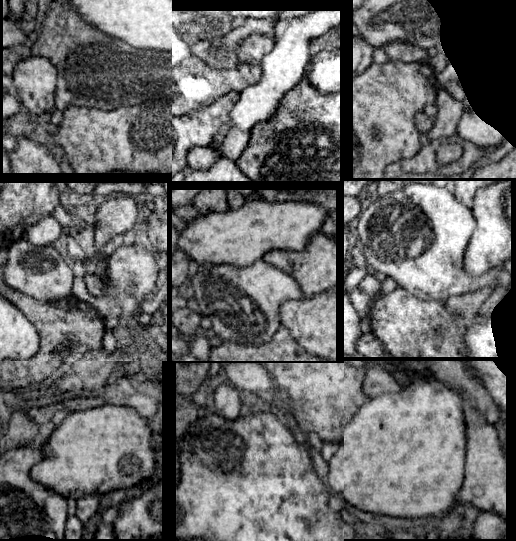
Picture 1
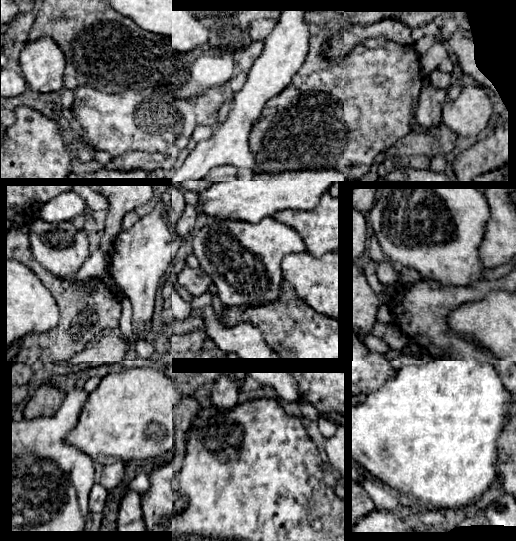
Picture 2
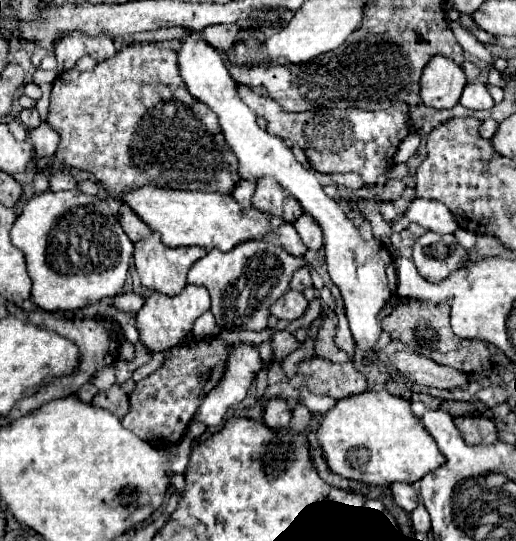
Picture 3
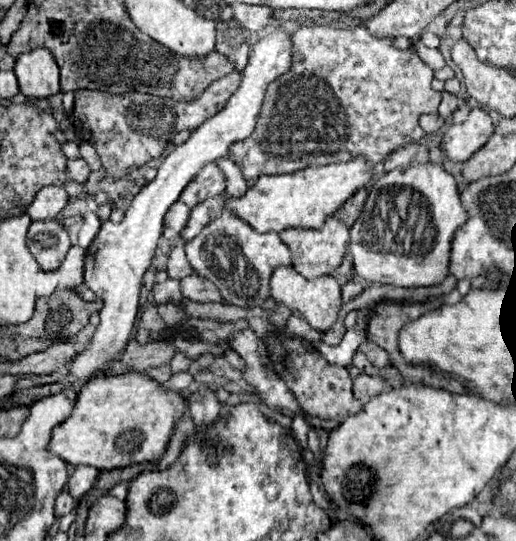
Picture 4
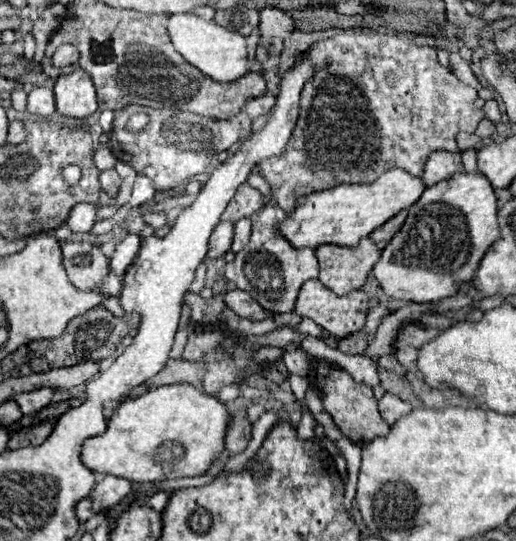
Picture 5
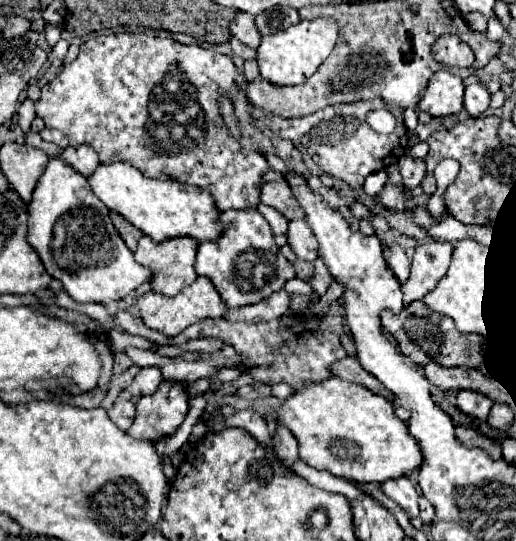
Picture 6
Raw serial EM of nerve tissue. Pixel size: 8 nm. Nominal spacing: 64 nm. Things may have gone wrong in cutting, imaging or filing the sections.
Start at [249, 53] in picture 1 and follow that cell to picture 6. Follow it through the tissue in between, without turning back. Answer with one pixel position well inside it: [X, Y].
[242, 26]

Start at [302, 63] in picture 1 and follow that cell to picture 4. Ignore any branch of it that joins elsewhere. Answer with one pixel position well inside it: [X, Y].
[116, 263]

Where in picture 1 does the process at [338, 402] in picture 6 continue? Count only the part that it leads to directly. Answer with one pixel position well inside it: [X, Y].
[99, 450]

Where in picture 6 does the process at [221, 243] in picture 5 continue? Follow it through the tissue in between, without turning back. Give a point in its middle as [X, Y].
[301, 241]

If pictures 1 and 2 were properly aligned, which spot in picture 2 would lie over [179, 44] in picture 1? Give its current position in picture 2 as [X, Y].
[192, 24]

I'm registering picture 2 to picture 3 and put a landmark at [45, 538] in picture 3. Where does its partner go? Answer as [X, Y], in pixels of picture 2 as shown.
[472, 503]

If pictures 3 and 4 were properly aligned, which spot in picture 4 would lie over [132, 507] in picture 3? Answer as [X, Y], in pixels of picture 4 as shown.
[353, 489]

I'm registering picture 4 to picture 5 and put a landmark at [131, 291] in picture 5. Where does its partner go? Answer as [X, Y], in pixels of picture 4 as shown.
[93, 274]

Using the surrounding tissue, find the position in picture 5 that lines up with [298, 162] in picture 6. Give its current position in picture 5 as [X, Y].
[222, 165]

